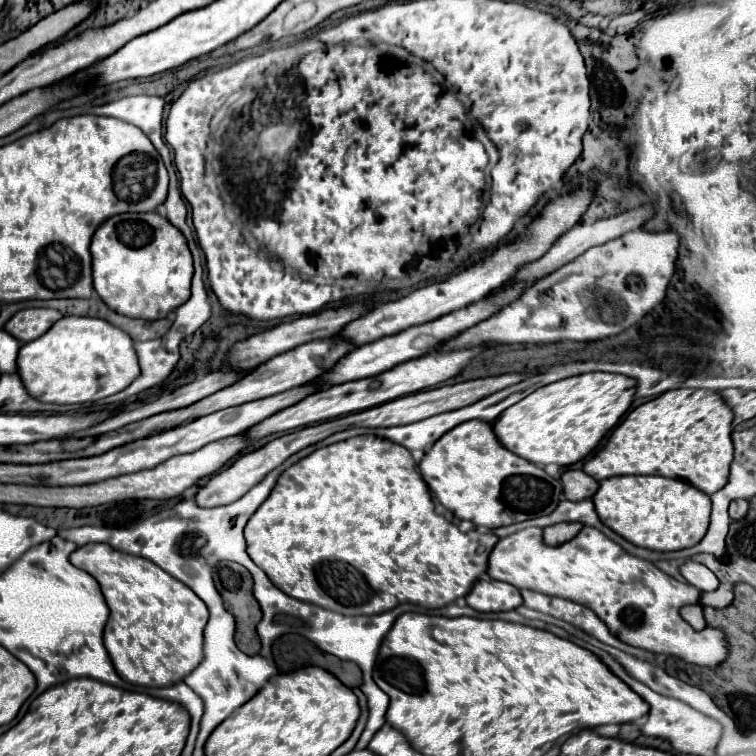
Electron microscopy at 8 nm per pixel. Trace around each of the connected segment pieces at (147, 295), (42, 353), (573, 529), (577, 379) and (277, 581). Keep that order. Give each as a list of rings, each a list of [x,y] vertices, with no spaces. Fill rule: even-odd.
[[[158,212],[108,218],[96,230],[90,252],[94,290],[114,312],[142,320],[160,320],[190,298],[192,254],[184,234]],[[120,230],[126,230],[126,242],[120,238]]]
[[[90,316],[60,318],[44,336],[24,344],[18,354],[18,376],[26,392],[34,400],[52,404],[82,404],[112,396],[126,388],[138,370],[132,338],[106,320]]]
[[[560,522],[544,528],[544,542],[548,546],[560,546],[568,540],[572,540],[582,530],[580,522]]]
[[[590,372],[590,374],[580,374],[580,376],[570,376],[552,384],[546,384],[532,394],[528,394],[524,400],[516,402],[514,406],[506,408],[496,422],[492,424],[494,434],[498,436],[500,444],[522,456],[528,462],[534,462],[536,466],[546,466],[546,464],[558,464],[558,466],[570,466],[582,458],[586,458],[598,444],[600,440],[612,430],[620,418],[628,412],[636,392],[636,380],[622,376],[622,374],[608,374],[608,372]]]
[[[372,434],[348,438],[344,442],[336,442],[336,444],[318,448],[310,456],[306,456],[300,462],[292,464],[278,478],[278,482],[276,482],[274,490],[270,492],[270,496],[250,516],[250,520],[248,520],[246,528],[244,528],[244,538],[246,538],[246,546],[248,546],[248,556],[252,558],[252,562],[256,562],[266,572],[266,576],[274,582],[274,586],[278,586],[282,592],[286,592],[288,596],[298,598],[302,602],[312,602],[316,606],[318,604],[330,604],[330,606],[322,606],[322,608],[336,606],[336,608],[332,608],[332,612],[338,612],[338,614],[344,614],[344,616],[382,614],[382,612],[388,612],[388,610],[392,610],[392,608],[396,608],[398,604],[404,604],[404,602],[418,604],[418,606],[424,606],[424,608],[442,608],[442,606],[446,606],[446,604],[450,604],[450,602],[454,602],[460,596],[466,596],[470,592],[470,588],[478,580],[478,576],[486,572],[488,554],[494,548],[494,544],[498,542],[498,538],[494,534],[480,534],[476,530],[460,532],[458,526],[454,526],[446,518],[438,516],[434,512],[434,504],[430,502],[428,486],[424,484],[422,476],[418,474],[418,468],[416,468],[416,462],[414,462],[412,454],[404,446],[392,444],[390,440],[378,438],[378,436],[372,436]]]

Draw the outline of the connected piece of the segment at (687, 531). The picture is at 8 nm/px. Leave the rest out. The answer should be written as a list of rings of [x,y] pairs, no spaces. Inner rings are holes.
[[[614,476],[600,482],[594,494],[600,520],[636,546],[650,550],[682,550],[698,544],[710,522],[710,496],[696,486],[664,476]]]

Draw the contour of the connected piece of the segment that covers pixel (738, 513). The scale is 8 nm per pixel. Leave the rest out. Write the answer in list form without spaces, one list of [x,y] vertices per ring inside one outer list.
[[[734,500],[734,502],[730,504],[730,518],[732,518],[732,520],[744,518],[746,512],[748,512],[748,500]]]

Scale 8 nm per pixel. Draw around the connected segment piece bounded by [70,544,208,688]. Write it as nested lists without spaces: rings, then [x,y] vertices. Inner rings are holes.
[[[108,544],[80,546],[76,552],[70,554],[70,562],[76,568],[92,574],[102,588],[102,594],[110,608],[110,618],[104,628],[104,646],[122,680],[150,688],[172,686],[176,682],[182,682],[202,662],[202,630],[208,622],[208,610],[206,604],[188,586],[172,578],[168,572],[160,570],[154,562],[124,554],[120,550],[112,550],[112,546]]]

